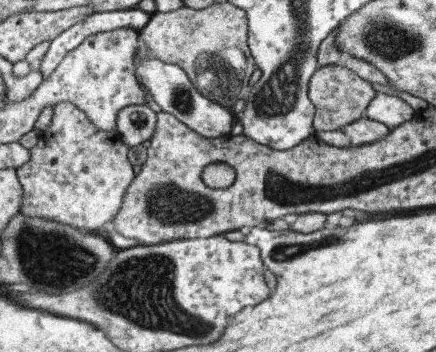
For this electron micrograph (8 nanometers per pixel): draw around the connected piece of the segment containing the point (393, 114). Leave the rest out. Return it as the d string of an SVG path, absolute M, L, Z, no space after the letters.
M376 92L376 96L367 105L363 116L380 122L390 128L411 120L415 111L398 97Z

